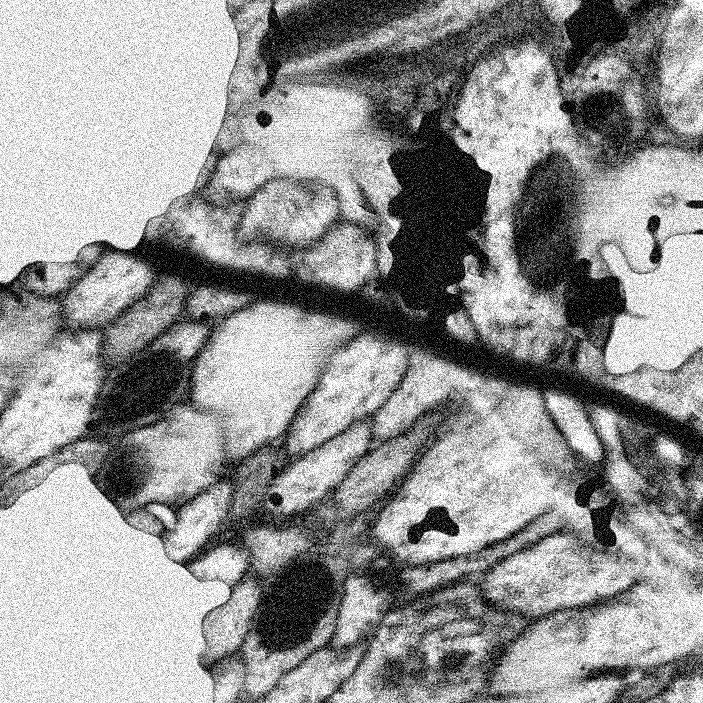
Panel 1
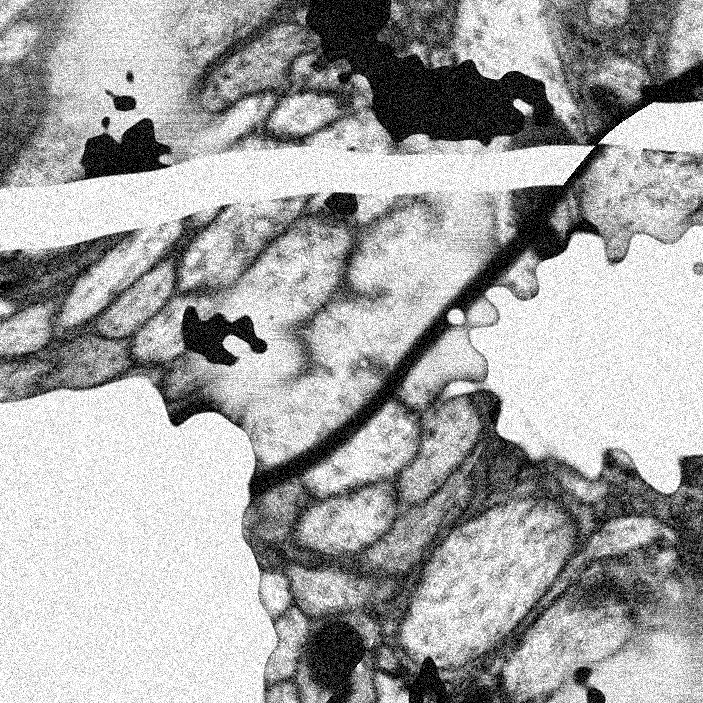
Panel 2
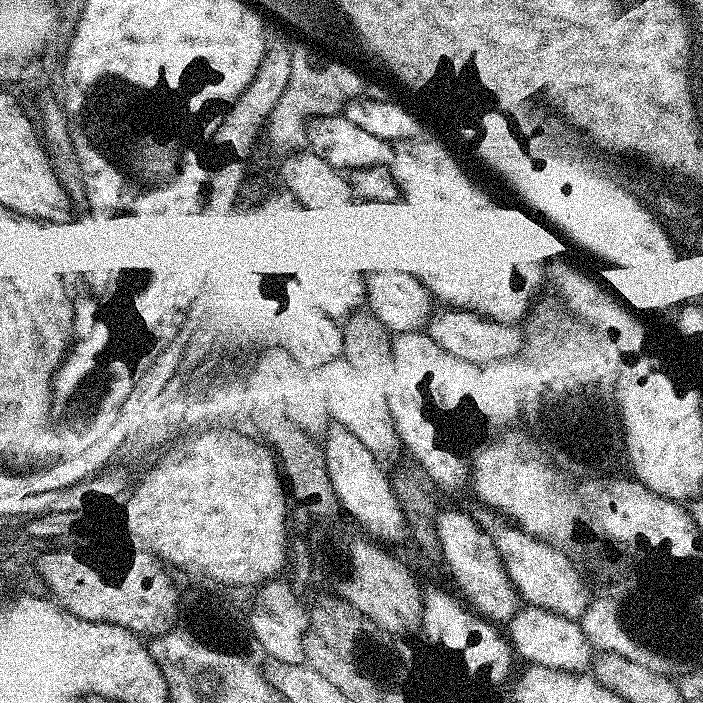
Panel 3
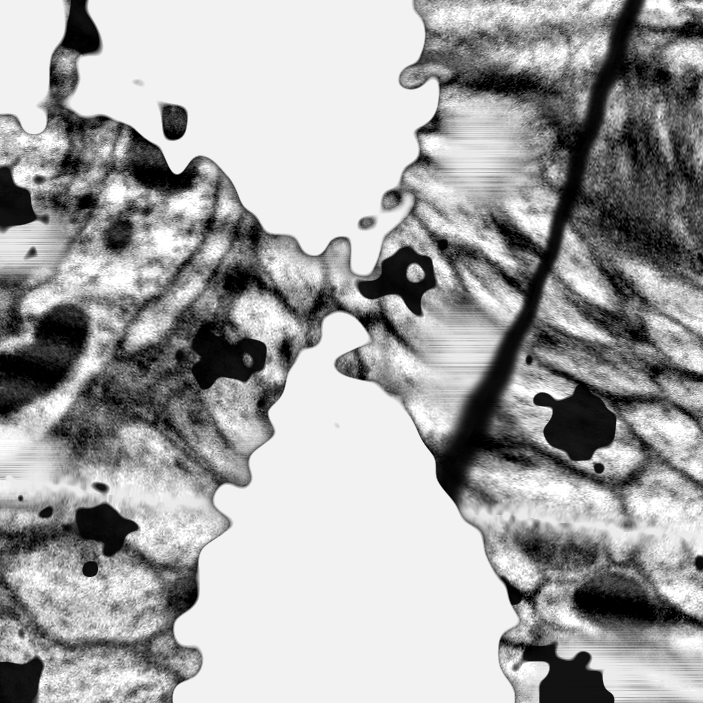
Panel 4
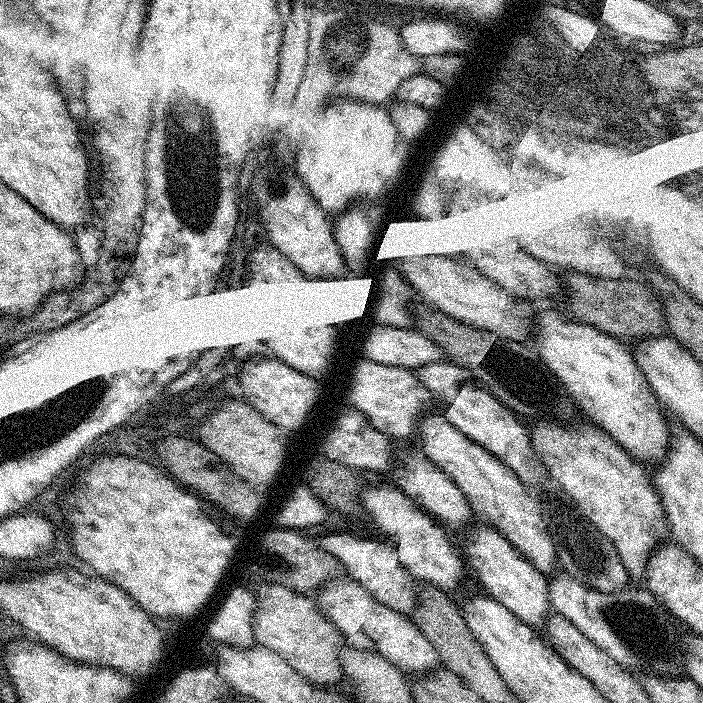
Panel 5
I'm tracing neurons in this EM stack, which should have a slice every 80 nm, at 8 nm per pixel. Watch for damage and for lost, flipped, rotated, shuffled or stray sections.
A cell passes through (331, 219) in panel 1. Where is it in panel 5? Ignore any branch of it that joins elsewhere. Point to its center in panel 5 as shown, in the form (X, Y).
(339, 177)

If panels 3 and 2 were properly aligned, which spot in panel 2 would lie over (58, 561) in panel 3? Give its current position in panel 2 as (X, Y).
(651, 573)

